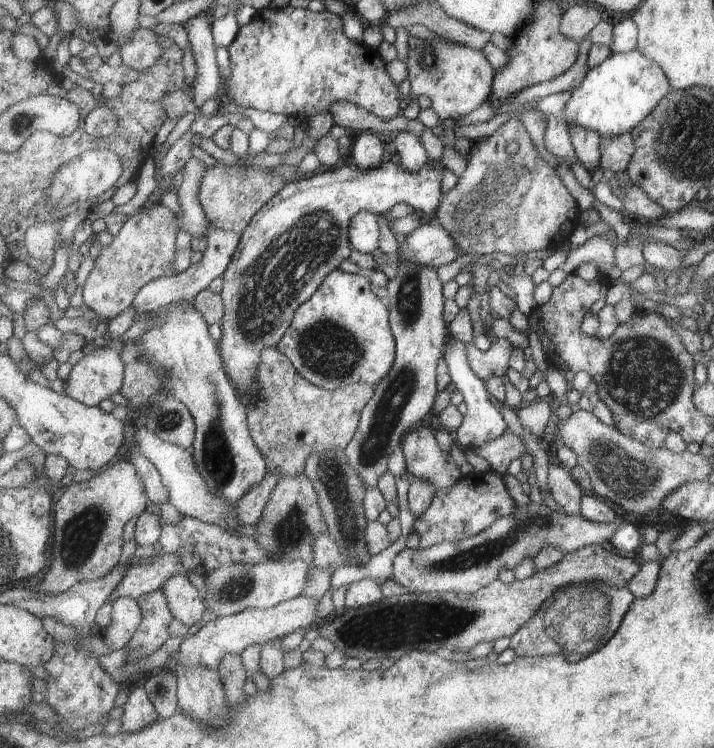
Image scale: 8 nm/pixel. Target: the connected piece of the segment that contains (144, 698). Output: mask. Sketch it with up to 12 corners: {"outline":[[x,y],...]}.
{"outline":[[144,686],[123,705],[122,732],[139,732],[160,715]]}

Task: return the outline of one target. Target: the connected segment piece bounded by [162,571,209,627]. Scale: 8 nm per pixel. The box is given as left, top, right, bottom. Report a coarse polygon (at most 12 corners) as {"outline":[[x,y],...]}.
{"outline":[[185,571],[167,580],[174,619],[189,627],[209,609]]}

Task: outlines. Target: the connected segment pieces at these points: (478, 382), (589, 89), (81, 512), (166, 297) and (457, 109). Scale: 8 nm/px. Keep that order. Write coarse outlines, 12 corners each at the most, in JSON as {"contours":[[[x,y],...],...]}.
{"contours":[[[449,340],[444,361],[468,411],[456,430],[462,450],[510,431],[471,368],[468,344]],[[635,51],[590,70],[567,126],[632,132],[674,91]],[[126,457],[72,480],[55,504],[51,568],[61,594],[107,576],[125,524],[149,506]],[[209,230],[200,262],[143,286],[143,314],[193,302],[224,276],[242,234]],[[435,35],[408,50],[415,100],[442,120],[494,95],[482,50]]]}

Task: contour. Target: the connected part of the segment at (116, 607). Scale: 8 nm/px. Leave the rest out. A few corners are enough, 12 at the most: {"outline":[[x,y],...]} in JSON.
{"outline":[[138,600],[112,604],[111,624],[101,632],[111,653],[128,647],[142,621]]}

